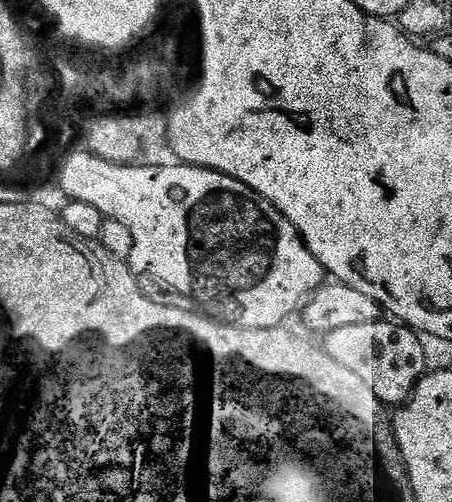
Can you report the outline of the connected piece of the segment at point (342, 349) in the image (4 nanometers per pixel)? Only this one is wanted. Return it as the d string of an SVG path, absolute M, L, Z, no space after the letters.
M381 319L374 323L357 323L355 327L338 327L338 331L323 338L322 348L338 359L342 367L354 371L358 379L365 381L381 406L399 407L407 401L429 368L424 345L420 341L423 341L421 334L416 330L392 319Z

